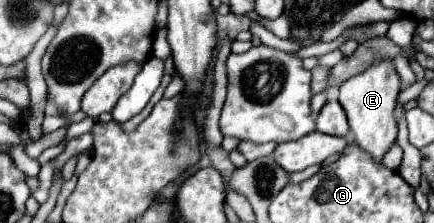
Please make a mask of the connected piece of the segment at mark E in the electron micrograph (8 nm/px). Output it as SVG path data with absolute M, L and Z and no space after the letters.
M391 60L373 64L363 74L357 74L341 84L339 90L339 102L343 104L343 110L347 114L349 126L351 126L351 138L357 146L367 150L371 158L379 164L383 156L391 150L391 146L397 140L397 122L393 116L393 108L397 104L399 96L399 74L395 72L395 66Z

